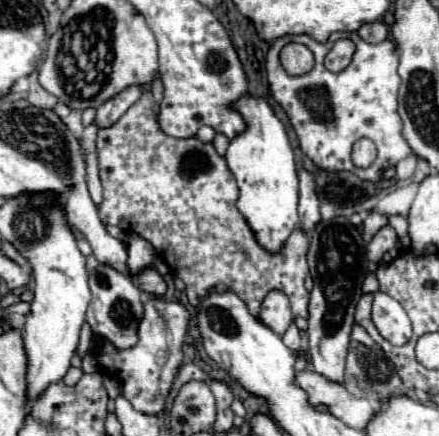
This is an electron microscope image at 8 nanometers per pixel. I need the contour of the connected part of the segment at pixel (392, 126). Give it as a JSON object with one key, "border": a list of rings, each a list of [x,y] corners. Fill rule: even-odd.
{"border":[[[335,32],[325,44],[311,36],[283,36],[277,38],[267,52],[267,80],[275,102],[285,110],[291,126],[299,138],[301,150],[315,162],[315,166],[331,172],[347,170],[367,182],[381,182],[383,170],[395,166],[401,158],[413,150],[403,138],[403,120],[397,114],[397,92],[399,92],[399,54],[391,40],[381,44],[369,44],[359,38],[357,32]],[[351,38],[357,42],[353,62],[343,72],[329,72],[323,64],[327,52],[335,40]],[[289,42],[305,44],[315,54],[315,66],[309,74],[289,76],[279,60],[279,52]],[[369,136],[377,146],[377,160],[369,168],[357,168],[351,162],[351,148],[359,138]]]}

